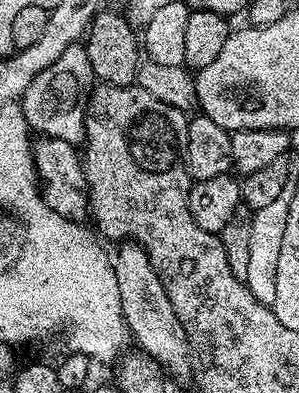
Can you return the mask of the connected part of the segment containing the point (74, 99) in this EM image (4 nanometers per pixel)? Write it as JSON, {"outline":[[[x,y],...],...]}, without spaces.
{"outline":[[[76,44],[65,48],[65,52],[61,52],[61,56],[53,60],[53,64],[49,64],[32,80],[21,97],[21,109],[28,127],[36,135],[45,138],[82,143],[87,105],[96,86],[97,79],[93,64],[89,62],[86,45]]]}

